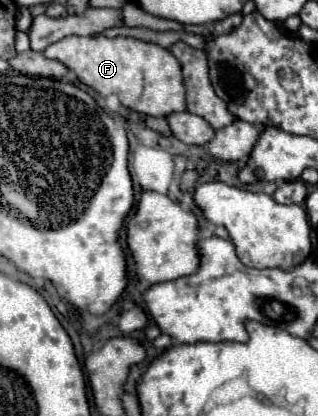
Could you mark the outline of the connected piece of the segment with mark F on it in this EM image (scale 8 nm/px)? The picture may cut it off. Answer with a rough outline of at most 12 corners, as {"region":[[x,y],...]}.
{"region":[[66,36],[42,54],[140,114],[186,108],[180,62],[158,44]]}

